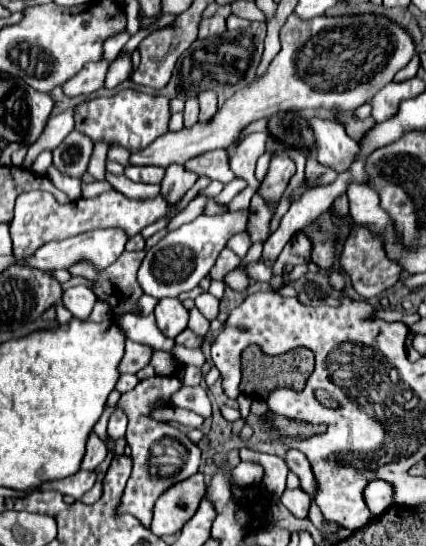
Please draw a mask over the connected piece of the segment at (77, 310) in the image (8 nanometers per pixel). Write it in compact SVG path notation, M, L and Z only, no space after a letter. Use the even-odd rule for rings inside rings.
M77 285L77 287L71 287L63 293L63 305L73 313L73 317L77 319L87 319L93 311L93 305L95 305L95 293L85 287L85 285Z

